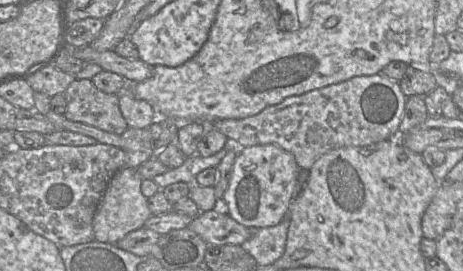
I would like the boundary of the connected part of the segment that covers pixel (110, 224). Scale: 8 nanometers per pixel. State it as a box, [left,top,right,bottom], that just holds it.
[93,167,152,244]

